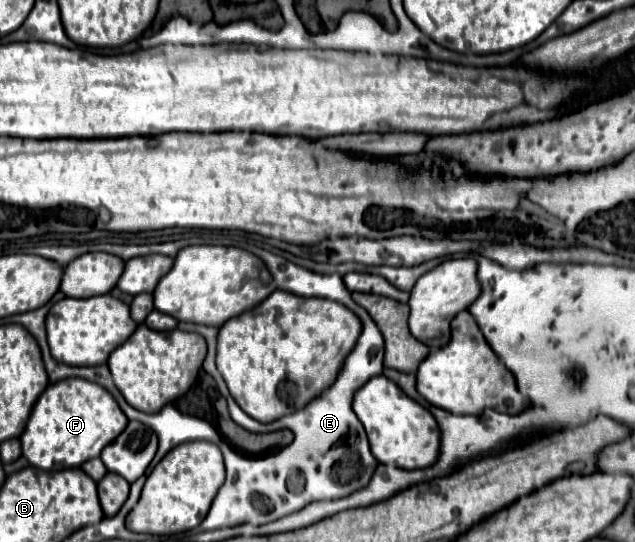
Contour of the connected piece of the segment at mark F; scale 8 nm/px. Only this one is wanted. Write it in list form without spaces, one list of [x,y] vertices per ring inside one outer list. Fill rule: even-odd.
[[[65,378],[55,384],[49,384],[47,390],[39,396],[31,418],[27,422],[25,432],[21,434],[21,446],[23,446],[23,456],[29,460],[31,466],[41,468],[41,470],[53,470],[55,466],[59,468],[73,468],[81,466],[83,462],[97,458],[101,450],[111,444],[127,426],[127,416],[121,412],[121,408],[115,404],[113,396],[99,384],[89,382],[85,378]]]

